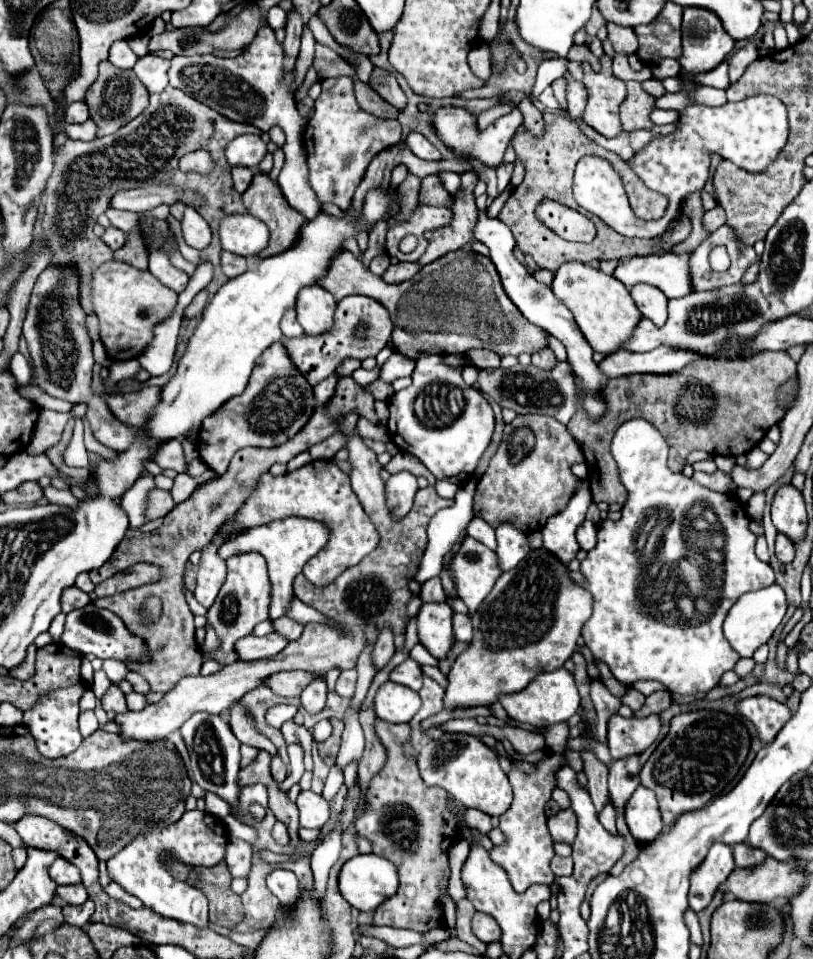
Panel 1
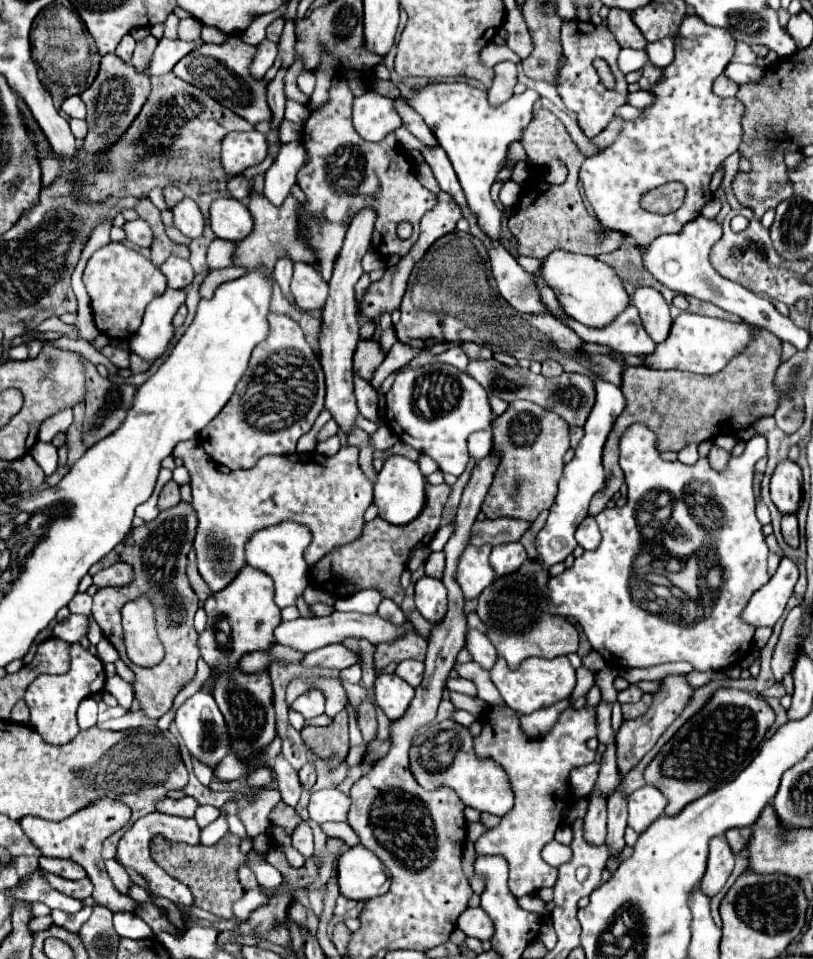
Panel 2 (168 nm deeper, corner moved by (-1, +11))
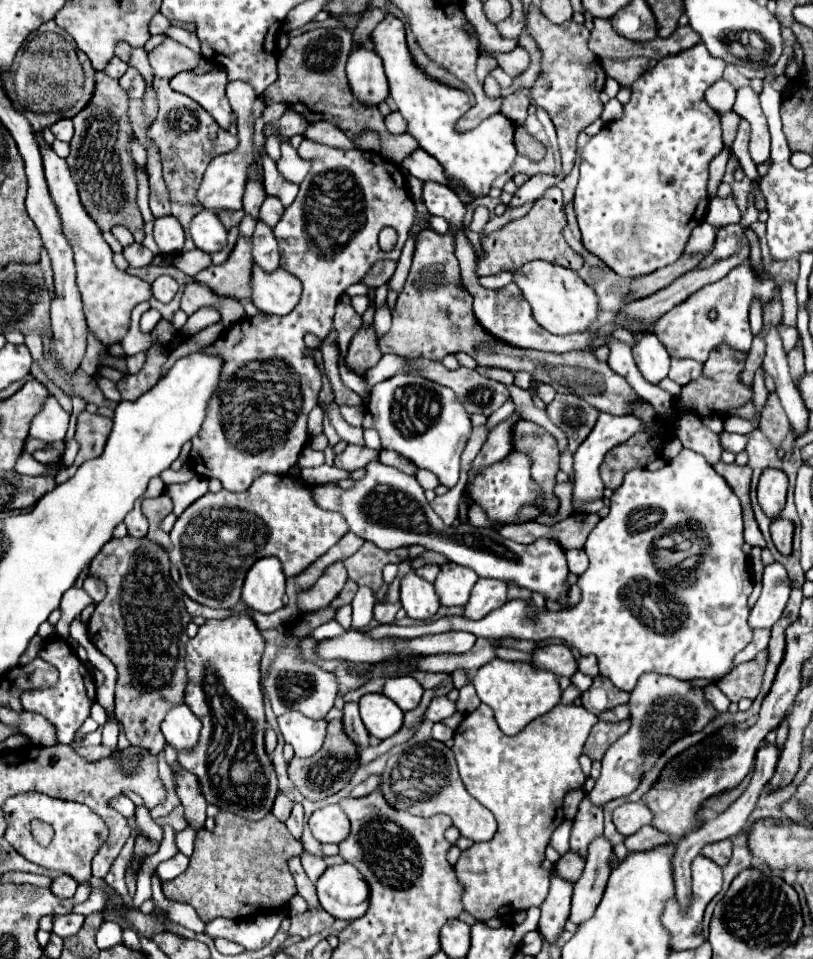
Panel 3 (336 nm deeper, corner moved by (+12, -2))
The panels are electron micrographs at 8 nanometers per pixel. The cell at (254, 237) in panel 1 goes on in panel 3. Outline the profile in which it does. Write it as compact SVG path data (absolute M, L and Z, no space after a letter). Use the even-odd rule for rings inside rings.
M202 210L194 216L190 224L190 236L196 244L196 248L214 254L228 246L228 230L220 222L220 218L214 212Z

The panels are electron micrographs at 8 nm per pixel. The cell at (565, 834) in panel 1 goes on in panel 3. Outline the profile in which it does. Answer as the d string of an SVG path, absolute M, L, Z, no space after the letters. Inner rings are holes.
M586 794L574 818L574 826L570 834L570 848L576 852L586 852L590 840L600 834L602 834L602 806L592 804L592 800Z

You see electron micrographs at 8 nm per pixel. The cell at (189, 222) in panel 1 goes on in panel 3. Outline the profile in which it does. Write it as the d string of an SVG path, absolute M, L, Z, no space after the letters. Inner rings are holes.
M162 216L154 220L154 240L162 254L180 254L184 246L184 230L174 216Z

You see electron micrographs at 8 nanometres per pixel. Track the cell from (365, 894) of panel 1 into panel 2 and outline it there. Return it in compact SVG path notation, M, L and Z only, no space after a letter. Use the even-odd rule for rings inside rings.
M355 845L349 851L339 855L339 891L347 899L367 901L377 895L387 893L389 875L379 857L365 849L363 845Z

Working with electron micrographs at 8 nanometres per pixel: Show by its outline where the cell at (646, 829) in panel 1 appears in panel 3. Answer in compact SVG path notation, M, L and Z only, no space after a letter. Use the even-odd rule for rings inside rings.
M624 802L614 810L614 824L622 836L630 836L650 822L652 812L640 802Z

